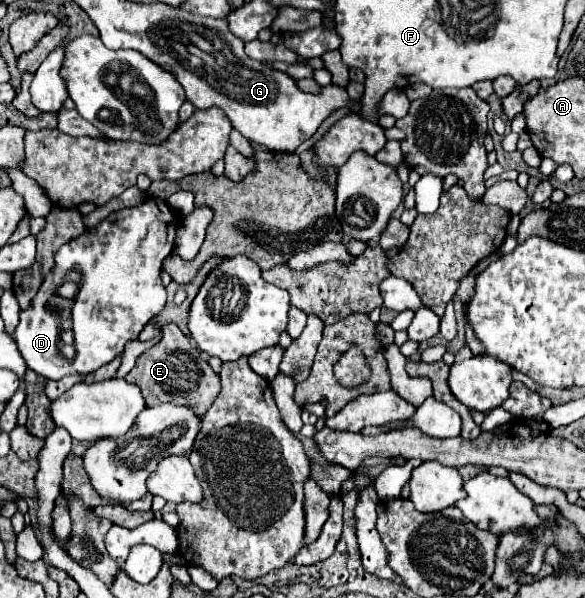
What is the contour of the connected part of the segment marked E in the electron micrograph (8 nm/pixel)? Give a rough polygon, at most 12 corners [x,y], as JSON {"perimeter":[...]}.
{"perimeter":[[174,323],[138,357],[128,383],[148,407],[188,405],[198,417],[220,377]]}

